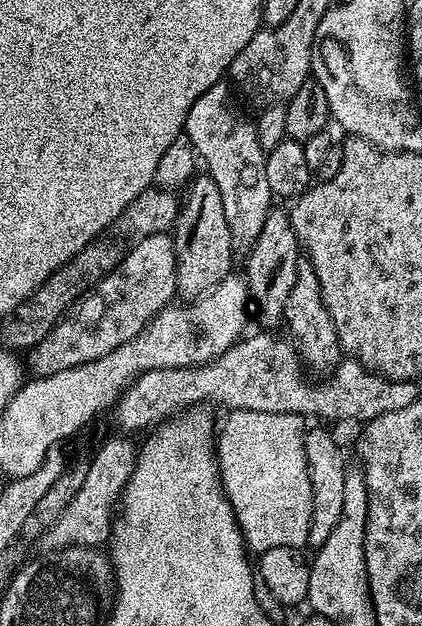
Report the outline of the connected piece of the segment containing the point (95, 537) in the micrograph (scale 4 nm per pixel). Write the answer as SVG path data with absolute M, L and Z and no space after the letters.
M106 441L98 449L98 454L92 457L90 461L90 470L88 471L88 479L84 479L84 487L80 487L80 491L76 491L76 499L72 499L72 503L68 503L68 507L64 511L64 515L60 515L60 519L56 519L56 523L43 533L40 541L47 546L47 550L64 549L67 545L80 545L83 547L102 547L108 541L108 526L112 519L106 515L106 505L115 508L111 503L110 497L119 497L115 495L114 490L123 492L127 481L130 479L132 472L131 462L126 462L126 445L122 441Z

